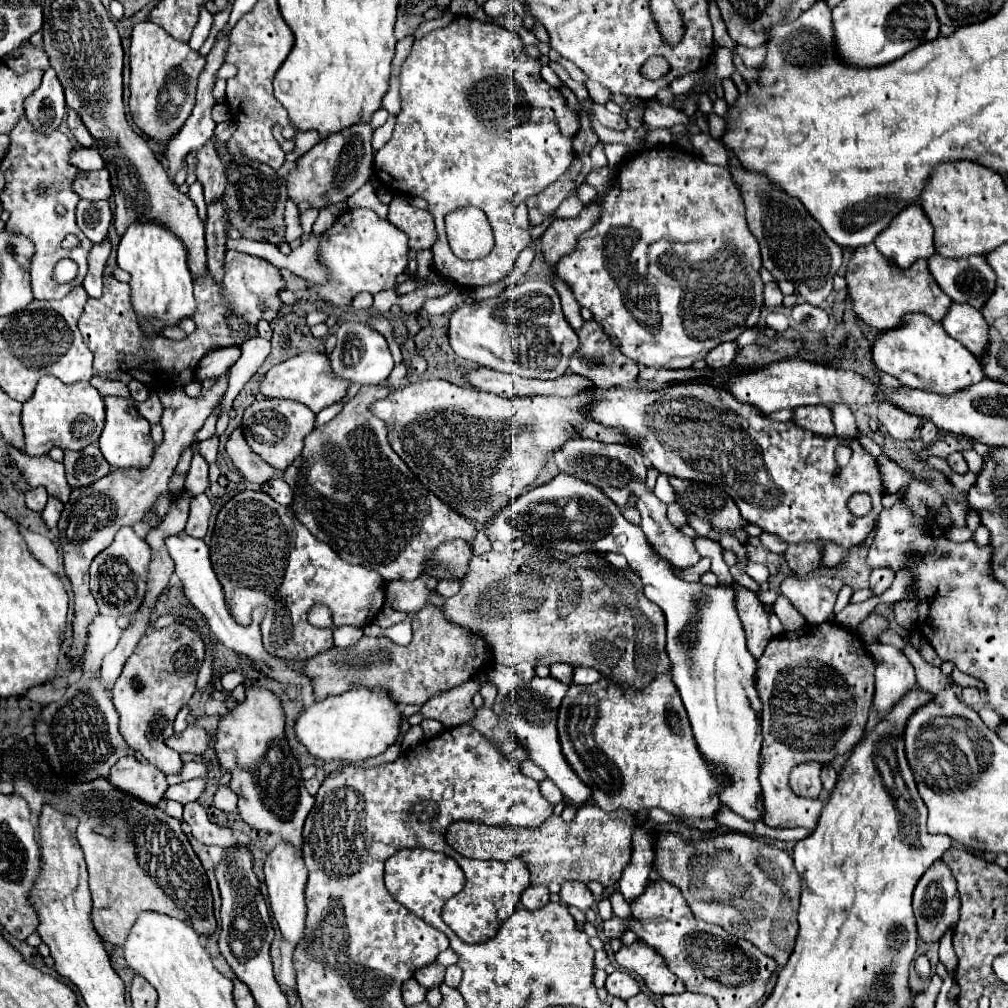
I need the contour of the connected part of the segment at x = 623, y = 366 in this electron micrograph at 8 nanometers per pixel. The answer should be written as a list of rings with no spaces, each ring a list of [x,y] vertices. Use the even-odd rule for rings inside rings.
[[[595,320],[585,322],[583,328],[577,330],[577,334],[581,338],[581,348],[571,358],[571,370],[575,374],[591,378],[593,384],[597,384],[597,388],[601,388],[603,392],[625,382],[635,382],[639,378],[639,364],[633,364],[633,360],[629,360],[627,356],[621,356],[621,352],[617,352],[617,348],[609,344],[609,338]]]

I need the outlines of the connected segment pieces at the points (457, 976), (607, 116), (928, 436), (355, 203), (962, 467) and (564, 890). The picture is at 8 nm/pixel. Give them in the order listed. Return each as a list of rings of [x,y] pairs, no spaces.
[[[449,966],[447,972],[445,972],[445,984],[451,986],[451,988],[457,988],[459,982],[461,982],[461,968],[459,966]]]
[[[593,102],[593,110],[591,110],[591,114],[593,114],[603,126],[607,126],[607,128],[613,128],[613,130],[619,130],[619,132],[627,128],[625,118],[623,118],[621,114],[611,114],[603,104]]]
[[[925,420],[923,428],[921,428],[921,438],[925,442],[933,442],[933,440],[937,440],[937,436],[939,436],[939,428],[931,420]]]
[[[371,180],[363,186],[363,188],[359,188],[349,200],[347,200],[347,206],[349,208],[371,208],[371,210],[375,210],[379,216],[387,216],[387,206],[385,204],[381,204],[379,202],[379,198],[375,196],[375,190],[373,190],[373,184],[371,184]]]
[[[953,452],[947,458],[947,462],[953,472],[957,472],[957,474],[965,474],[967,472],[967,462],[965,462],[965,458],[963,458],[961,452]]]
[[[567,880],[565,884],[561,884],[561,902],[567,906],[575,906],[581,912],[587,912],[595,904],[595,898],[587,888],[587,884],[577,880]]]

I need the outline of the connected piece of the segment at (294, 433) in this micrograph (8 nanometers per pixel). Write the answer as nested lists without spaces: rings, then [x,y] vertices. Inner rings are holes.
[[[263,400],[243,414],[243,434],[251,450],[277,470],[285,470],[303,450],[303,438],[315,428],[315,414],[295,400]]]

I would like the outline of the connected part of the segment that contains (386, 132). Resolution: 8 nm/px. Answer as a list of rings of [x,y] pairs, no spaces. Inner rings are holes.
[[[389,116],[387,122],[385,122],[381,128],[375,130],[375,134],[373,134],[373,150],[375,150],[375,152],[377,152],[385,142],[389,142],[389,138],[391,138],[391,130],[393,130],[393,124],[395,124],[395,116]]]

